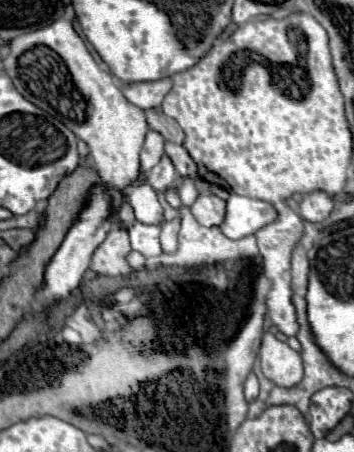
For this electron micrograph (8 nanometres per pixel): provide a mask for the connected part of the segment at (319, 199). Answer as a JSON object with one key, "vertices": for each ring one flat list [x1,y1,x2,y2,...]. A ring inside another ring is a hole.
{"vertices":[[315,190,315,192,309,192,303,196,303,200,299,204,299,214,307,222,323,222,329,218,333,206,335,206,335,202,327,192]]}

